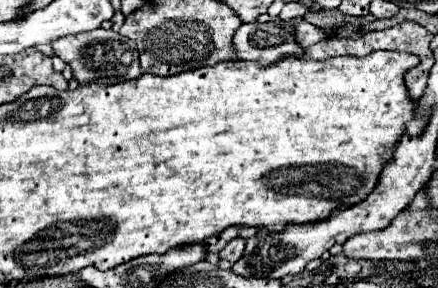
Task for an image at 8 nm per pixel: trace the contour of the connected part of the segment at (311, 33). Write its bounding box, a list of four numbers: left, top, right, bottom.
[296,20,326,48]

